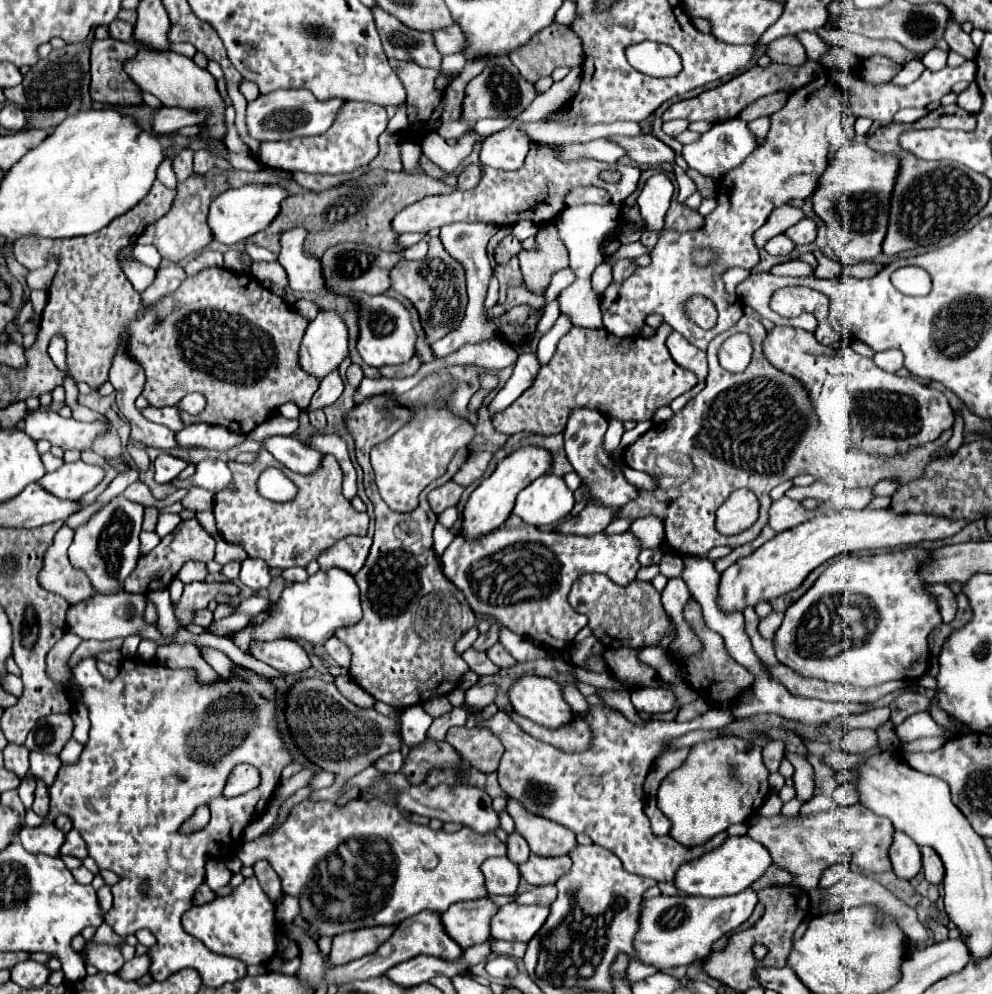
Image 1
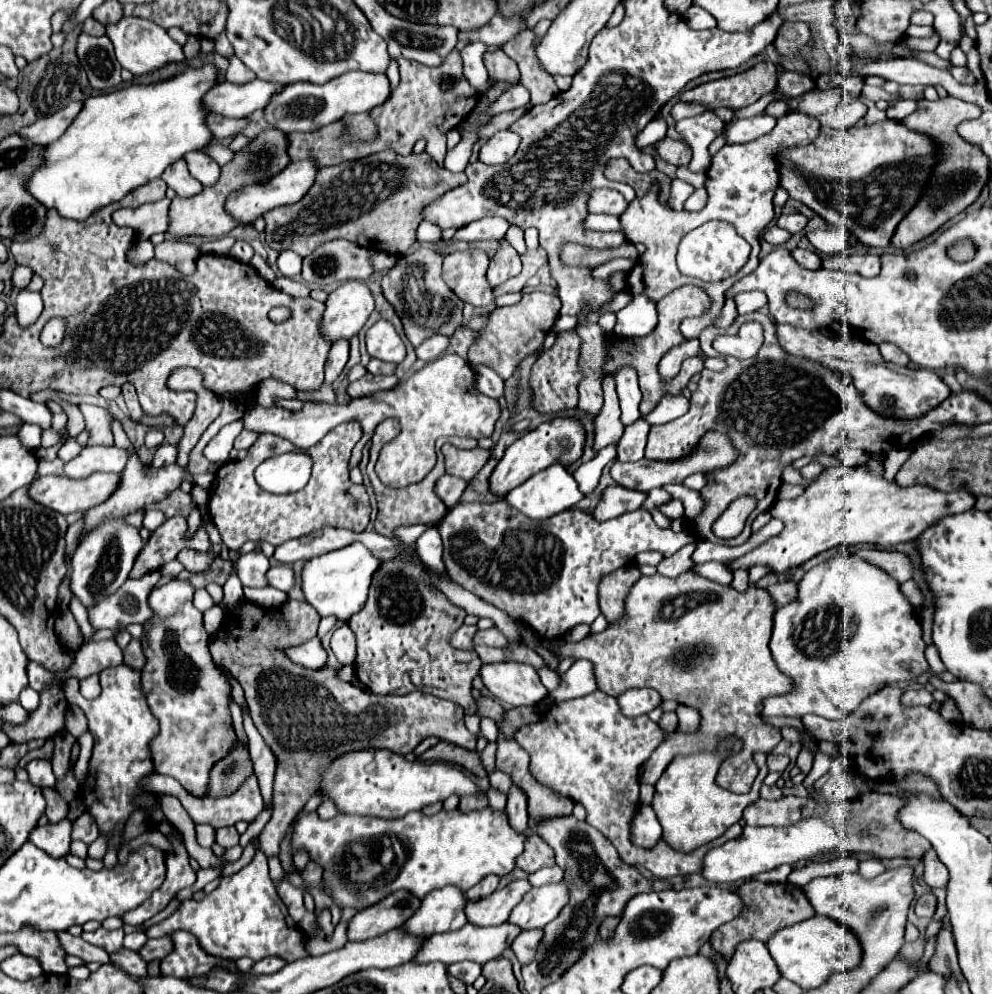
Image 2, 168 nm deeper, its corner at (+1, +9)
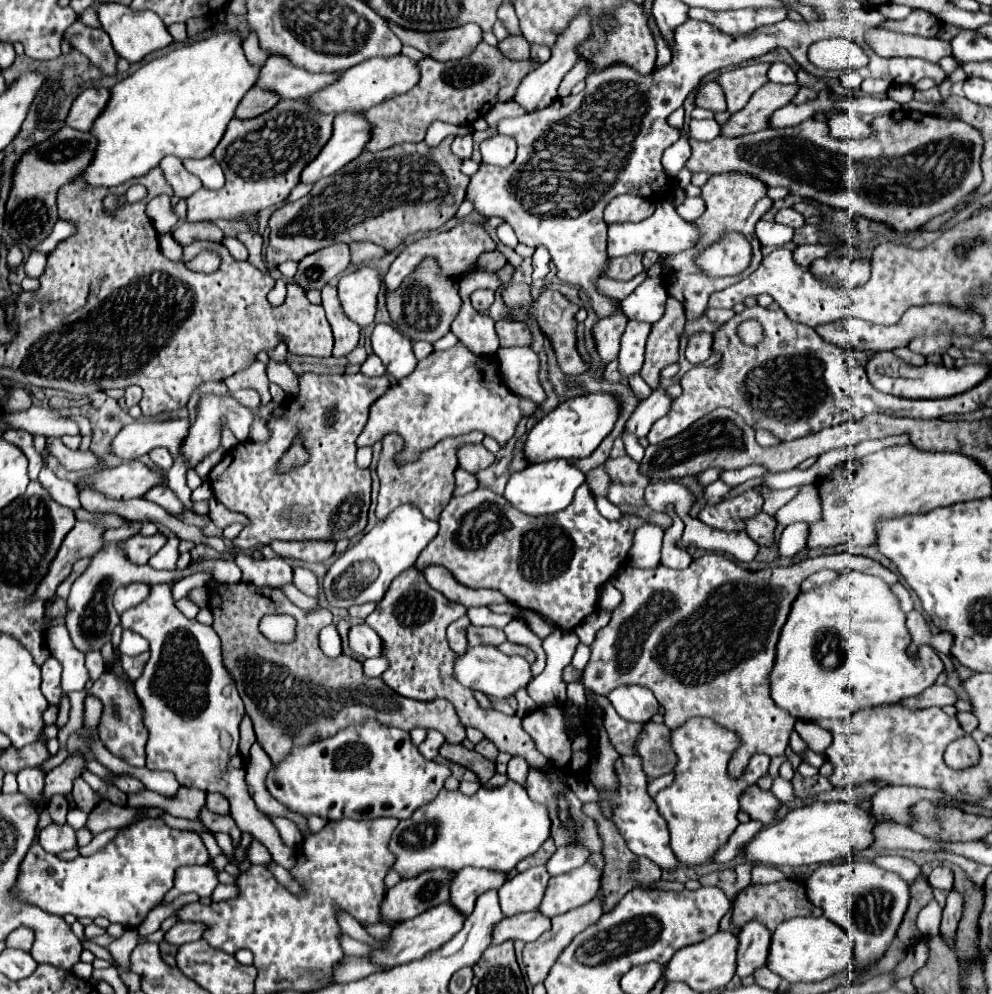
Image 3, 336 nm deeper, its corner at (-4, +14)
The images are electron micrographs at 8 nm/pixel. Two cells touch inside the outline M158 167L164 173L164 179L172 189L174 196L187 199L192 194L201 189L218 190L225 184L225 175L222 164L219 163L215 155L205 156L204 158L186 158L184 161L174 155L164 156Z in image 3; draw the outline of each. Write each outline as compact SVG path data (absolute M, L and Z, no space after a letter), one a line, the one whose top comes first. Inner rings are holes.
M174 155L164 156L158 163L158 167L164 173L164 179L172 189L173 195L178 198L187 199L198 190L203 189L201 180L190 174L184 168L183 160Z
M215 155L200 159L186 158L183 165L190 174L201 180L203 189L218 190L225 184L222 164Z

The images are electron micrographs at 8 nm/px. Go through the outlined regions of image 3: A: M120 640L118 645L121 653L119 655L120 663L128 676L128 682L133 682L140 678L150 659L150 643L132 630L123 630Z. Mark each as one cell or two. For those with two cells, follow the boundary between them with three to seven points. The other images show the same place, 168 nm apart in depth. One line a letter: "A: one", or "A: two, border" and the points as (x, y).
A: two, border (148, 652), (146, 650), (138, 655), (121, 655)

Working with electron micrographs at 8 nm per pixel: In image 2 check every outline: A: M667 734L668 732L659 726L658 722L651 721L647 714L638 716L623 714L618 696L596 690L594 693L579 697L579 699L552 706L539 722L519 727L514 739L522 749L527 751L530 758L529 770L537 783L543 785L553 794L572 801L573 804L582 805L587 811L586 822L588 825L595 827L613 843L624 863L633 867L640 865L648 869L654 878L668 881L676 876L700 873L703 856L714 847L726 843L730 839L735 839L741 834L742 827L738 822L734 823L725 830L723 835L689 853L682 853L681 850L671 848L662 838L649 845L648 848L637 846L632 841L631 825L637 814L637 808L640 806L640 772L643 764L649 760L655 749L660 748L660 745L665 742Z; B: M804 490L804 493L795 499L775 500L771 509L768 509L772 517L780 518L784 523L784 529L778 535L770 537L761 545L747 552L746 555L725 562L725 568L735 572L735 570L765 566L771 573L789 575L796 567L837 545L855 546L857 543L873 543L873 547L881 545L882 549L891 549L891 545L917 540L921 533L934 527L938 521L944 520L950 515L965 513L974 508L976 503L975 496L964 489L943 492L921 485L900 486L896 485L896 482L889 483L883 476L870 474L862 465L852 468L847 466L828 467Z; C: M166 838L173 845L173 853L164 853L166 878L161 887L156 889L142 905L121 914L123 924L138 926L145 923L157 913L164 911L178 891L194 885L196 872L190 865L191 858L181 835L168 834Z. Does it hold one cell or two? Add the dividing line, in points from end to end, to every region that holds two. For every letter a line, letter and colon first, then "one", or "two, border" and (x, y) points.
A: one
B: one
C: one

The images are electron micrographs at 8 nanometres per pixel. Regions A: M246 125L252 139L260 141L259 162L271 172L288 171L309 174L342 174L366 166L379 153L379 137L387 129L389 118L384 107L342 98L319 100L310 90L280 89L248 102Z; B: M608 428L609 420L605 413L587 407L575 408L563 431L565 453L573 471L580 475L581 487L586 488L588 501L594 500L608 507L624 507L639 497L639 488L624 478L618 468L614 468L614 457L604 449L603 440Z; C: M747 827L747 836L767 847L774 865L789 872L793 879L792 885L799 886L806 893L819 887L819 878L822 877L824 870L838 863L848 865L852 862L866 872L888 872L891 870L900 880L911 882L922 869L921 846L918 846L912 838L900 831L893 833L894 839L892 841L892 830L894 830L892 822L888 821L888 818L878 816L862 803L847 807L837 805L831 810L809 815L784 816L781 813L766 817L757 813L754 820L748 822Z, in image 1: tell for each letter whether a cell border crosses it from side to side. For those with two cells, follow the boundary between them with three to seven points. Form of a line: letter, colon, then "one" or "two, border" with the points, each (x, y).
A: two, border (344, 101), (331, 126), (324, 133), (301, 135), (286, 140), (267, 140), (261, 143)
B: one
C: two, border (893, 841), (888, 851), (892, 870)

